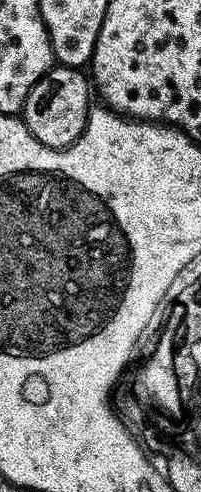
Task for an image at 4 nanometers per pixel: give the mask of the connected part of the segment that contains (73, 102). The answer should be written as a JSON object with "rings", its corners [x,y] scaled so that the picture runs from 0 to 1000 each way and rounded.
{"rings":[[[323,134],[244,138],[219,159],[199,159],[199,167],[139,183],[139,199],[100,230],[104,242],[129,246],[149,270],[219,297],[328,301],[398,280],[448,244],[448,187],[458,195],[453,165],[413,140]]]}

